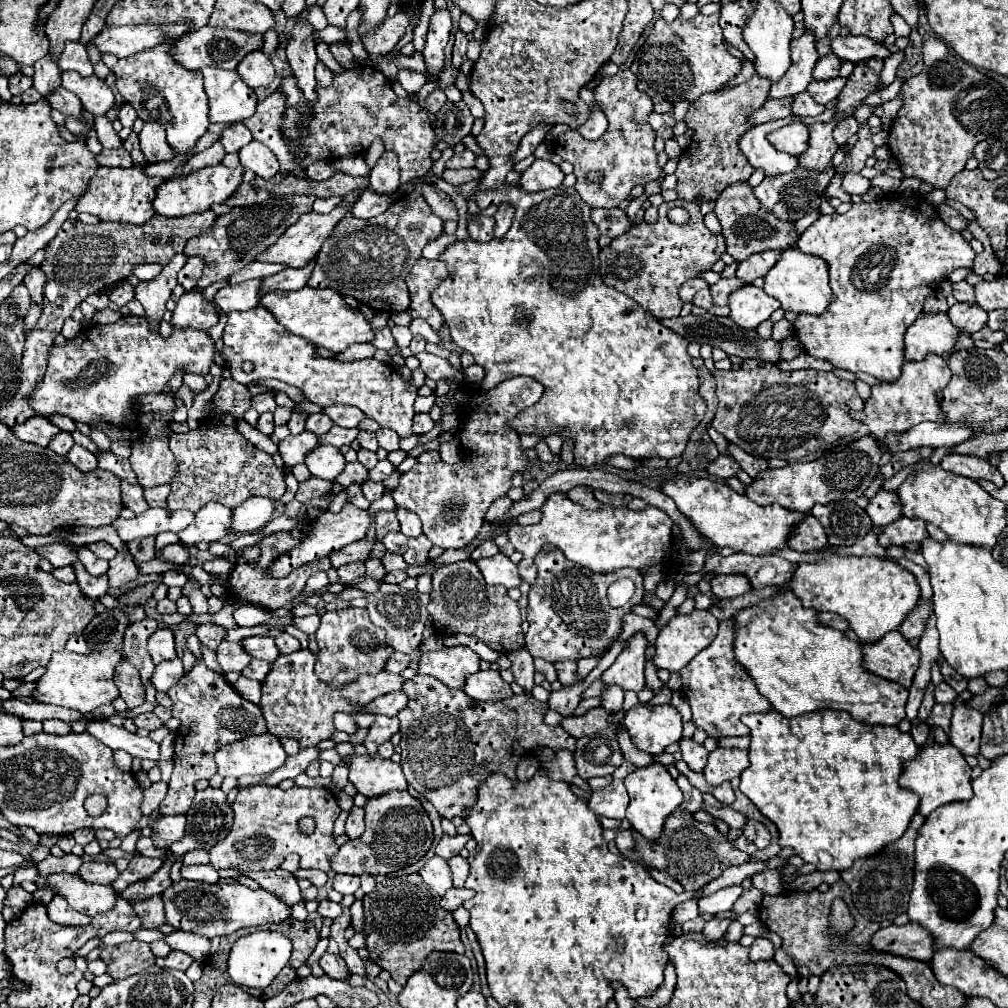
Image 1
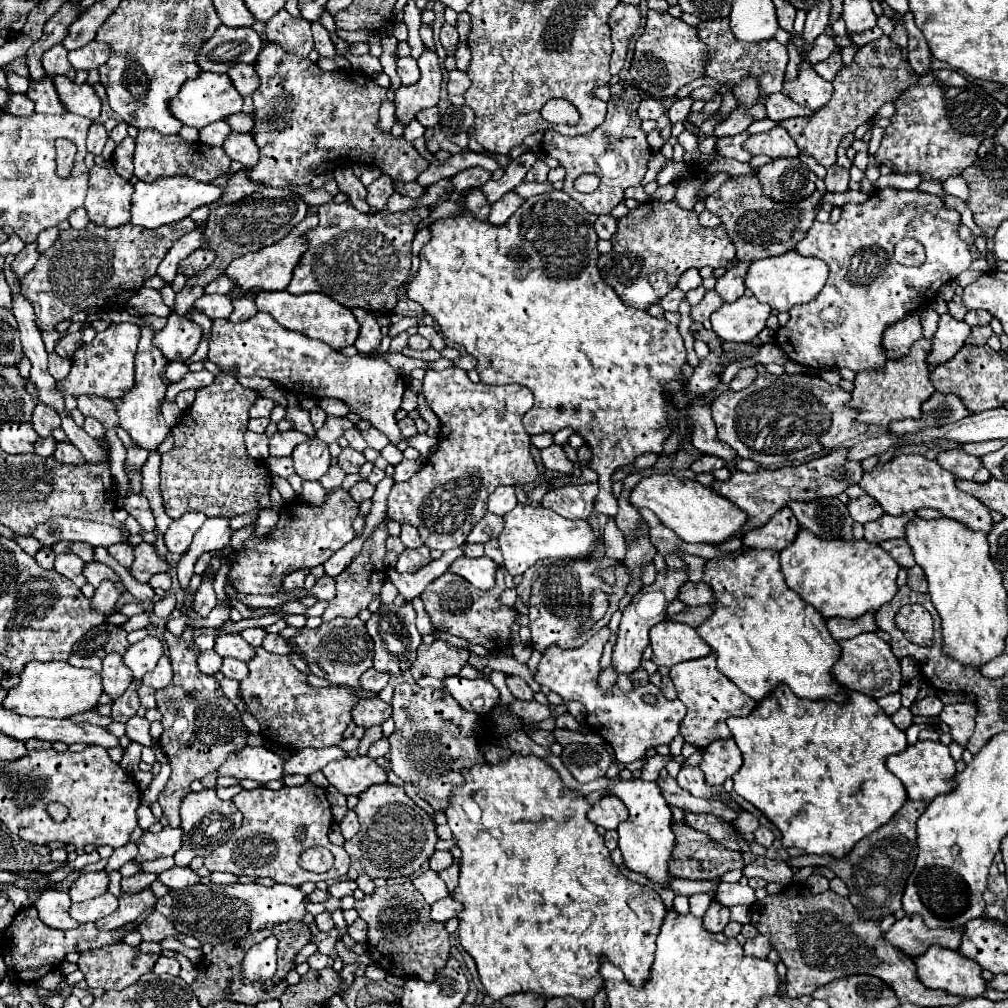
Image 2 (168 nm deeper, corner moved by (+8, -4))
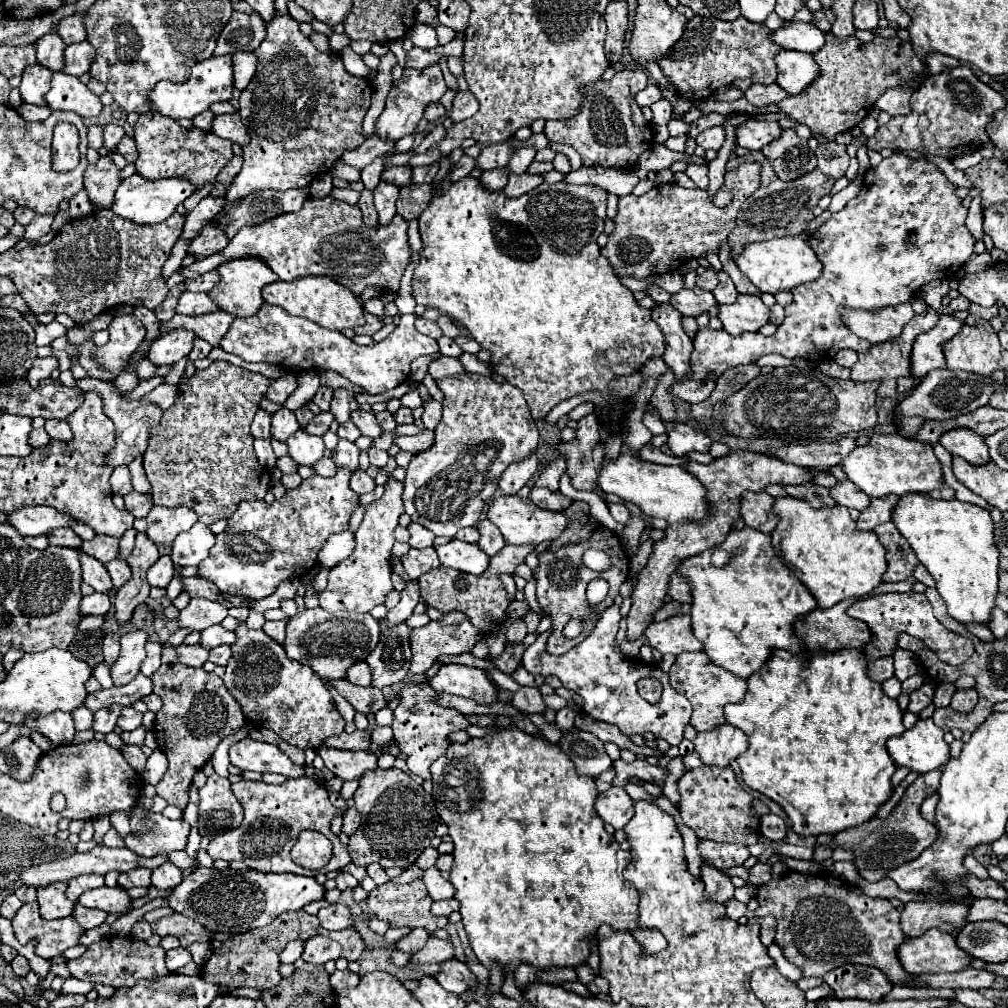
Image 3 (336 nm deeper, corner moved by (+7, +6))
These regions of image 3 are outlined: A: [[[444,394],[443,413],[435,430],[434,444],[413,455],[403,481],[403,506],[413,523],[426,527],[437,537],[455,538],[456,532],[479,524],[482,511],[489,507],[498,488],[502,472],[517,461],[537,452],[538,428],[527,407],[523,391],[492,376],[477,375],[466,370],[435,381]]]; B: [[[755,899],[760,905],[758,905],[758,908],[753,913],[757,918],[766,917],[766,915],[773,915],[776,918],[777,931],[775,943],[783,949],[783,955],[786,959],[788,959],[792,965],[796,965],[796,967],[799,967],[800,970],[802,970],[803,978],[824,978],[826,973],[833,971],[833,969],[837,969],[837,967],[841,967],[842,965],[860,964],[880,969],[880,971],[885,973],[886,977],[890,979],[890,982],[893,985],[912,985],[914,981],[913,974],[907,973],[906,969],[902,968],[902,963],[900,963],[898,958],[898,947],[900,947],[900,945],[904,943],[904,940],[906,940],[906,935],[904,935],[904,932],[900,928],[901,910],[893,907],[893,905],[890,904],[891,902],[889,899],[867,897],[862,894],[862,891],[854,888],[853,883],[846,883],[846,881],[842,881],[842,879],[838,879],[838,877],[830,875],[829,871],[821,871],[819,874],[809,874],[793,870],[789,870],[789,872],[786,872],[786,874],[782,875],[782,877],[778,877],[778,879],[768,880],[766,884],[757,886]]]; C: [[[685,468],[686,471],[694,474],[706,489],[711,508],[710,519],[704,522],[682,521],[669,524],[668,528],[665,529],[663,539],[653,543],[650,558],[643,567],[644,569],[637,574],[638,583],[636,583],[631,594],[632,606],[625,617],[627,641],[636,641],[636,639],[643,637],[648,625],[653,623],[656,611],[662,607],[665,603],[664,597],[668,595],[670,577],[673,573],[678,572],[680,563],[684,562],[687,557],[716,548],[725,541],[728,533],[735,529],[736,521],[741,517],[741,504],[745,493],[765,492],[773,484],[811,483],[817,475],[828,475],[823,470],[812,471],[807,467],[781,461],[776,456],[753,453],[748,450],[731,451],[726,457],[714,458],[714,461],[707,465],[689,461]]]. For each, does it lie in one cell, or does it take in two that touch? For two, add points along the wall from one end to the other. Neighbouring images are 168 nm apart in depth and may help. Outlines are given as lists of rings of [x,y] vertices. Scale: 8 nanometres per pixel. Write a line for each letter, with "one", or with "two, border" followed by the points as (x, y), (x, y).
A: one
B: one
C: one

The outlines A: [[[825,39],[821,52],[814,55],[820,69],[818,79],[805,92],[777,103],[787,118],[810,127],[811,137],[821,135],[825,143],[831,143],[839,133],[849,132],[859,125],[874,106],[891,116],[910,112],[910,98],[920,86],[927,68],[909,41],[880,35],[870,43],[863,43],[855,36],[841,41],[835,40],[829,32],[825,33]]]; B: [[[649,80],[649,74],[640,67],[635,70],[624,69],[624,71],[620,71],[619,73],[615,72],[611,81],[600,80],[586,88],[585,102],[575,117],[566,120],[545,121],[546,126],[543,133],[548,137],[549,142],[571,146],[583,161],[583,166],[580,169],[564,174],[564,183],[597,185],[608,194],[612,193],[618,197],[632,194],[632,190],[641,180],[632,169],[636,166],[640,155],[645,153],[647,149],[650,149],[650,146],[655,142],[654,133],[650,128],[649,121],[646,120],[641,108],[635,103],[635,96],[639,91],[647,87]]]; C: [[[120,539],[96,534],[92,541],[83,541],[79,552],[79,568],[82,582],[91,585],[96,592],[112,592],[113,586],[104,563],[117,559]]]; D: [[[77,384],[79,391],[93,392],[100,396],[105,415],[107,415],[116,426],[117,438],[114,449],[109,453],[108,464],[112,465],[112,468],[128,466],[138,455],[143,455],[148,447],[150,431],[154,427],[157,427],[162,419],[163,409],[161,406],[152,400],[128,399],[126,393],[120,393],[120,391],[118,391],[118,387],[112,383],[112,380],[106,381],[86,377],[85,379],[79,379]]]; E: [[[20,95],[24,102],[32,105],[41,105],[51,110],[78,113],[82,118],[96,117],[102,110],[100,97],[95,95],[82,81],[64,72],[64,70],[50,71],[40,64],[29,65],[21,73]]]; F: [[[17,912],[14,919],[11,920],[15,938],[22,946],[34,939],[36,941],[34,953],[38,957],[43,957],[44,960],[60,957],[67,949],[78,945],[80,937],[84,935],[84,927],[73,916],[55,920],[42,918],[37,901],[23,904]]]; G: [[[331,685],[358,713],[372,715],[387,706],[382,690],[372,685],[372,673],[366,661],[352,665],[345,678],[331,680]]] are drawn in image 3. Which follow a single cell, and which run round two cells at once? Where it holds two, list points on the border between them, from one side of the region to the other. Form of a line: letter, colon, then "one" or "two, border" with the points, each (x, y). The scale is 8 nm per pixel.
A: two, border (914, 89), (908, 87), (890, 88), (875, 101), (875, 105)
B: two, border (583, 166), (598, 165), (611, 169), (631, 169)
C: two, border (80, 551), (92, 554), (102, 564)
D: one
E: two, border (53, 71), (49, 89), (44, 95), (47, 105)
F: one
G: two, border (345, 678), (361, 686), (371, 684)

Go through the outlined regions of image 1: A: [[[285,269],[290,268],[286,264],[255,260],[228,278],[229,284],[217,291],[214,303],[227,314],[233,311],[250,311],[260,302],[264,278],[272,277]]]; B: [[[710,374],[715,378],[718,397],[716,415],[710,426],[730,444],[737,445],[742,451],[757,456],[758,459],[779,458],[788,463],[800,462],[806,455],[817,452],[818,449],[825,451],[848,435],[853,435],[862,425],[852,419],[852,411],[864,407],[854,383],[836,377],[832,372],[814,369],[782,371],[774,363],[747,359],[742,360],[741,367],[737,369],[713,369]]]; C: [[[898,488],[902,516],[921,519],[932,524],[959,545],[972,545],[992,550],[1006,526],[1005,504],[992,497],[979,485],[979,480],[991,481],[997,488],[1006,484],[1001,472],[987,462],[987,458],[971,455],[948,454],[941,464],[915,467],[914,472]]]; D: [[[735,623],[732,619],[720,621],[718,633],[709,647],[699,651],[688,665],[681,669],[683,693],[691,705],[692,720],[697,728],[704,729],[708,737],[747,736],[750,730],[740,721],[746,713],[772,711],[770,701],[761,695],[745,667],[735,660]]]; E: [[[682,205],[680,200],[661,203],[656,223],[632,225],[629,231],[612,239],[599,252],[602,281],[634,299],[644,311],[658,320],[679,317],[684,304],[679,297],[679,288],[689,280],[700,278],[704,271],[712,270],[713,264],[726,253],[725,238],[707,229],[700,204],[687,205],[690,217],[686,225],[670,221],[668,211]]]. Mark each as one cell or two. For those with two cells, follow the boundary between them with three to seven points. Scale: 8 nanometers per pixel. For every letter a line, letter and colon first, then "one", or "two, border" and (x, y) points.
A: two, border (263, 279), (255, 277), (229, 284)
B: one
C: two, border (941, 464), (940, 466), (945, 470), (977, 481)
D: one
E: one

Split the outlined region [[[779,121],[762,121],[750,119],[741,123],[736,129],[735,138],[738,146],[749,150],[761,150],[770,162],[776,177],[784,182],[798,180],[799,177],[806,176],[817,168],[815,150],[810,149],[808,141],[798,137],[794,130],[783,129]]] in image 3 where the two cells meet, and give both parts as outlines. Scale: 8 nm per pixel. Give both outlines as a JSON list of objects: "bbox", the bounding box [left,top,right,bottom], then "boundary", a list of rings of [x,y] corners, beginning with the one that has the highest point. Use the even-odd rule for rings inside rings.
[{"bbox":[735,118,783,150],"boundary":[[[757,118],[744,121],[735,133],[738,146],[749,150],[762,150],[762,147],[781,137],[783,128],[778,122],[759,121]]]},{"bbox":[761,128,817,182],"boundary":[[[790,128],[783,129],[777,141],[762,147],[761,153],[770,162],[775,176],[784,182],[798,180],[817,168],[815,150]]]}]

